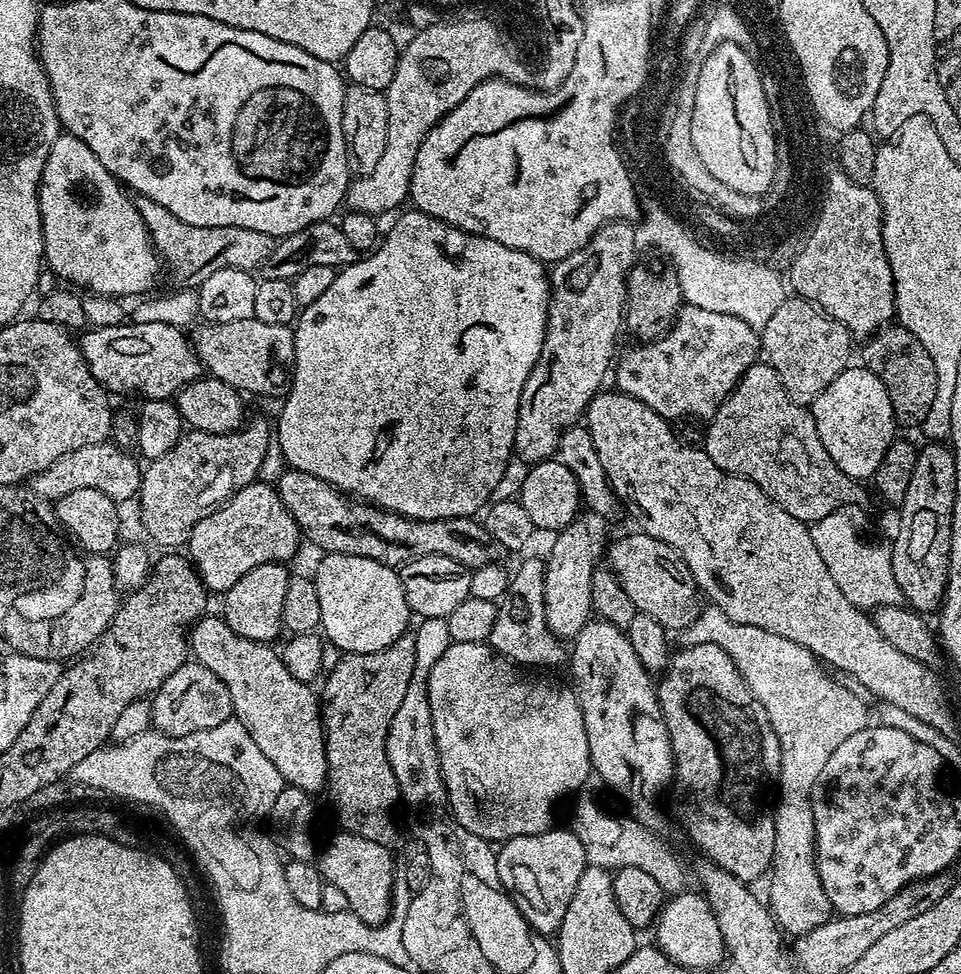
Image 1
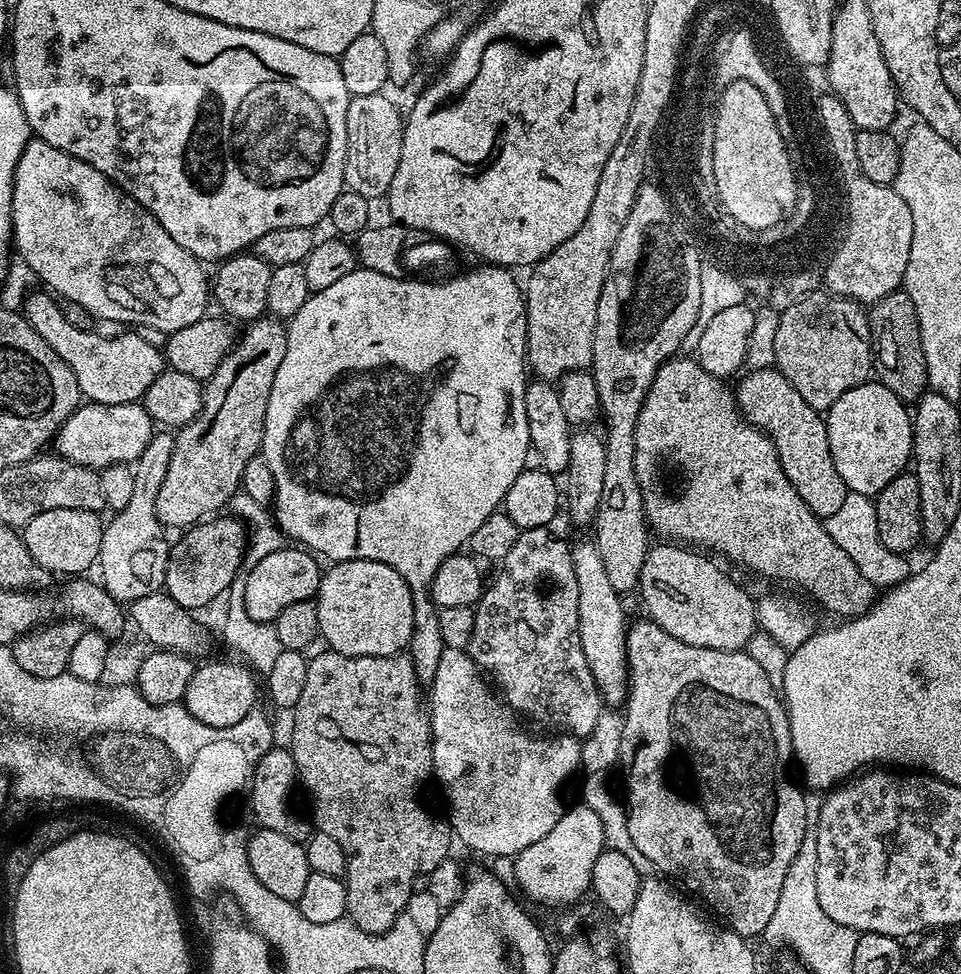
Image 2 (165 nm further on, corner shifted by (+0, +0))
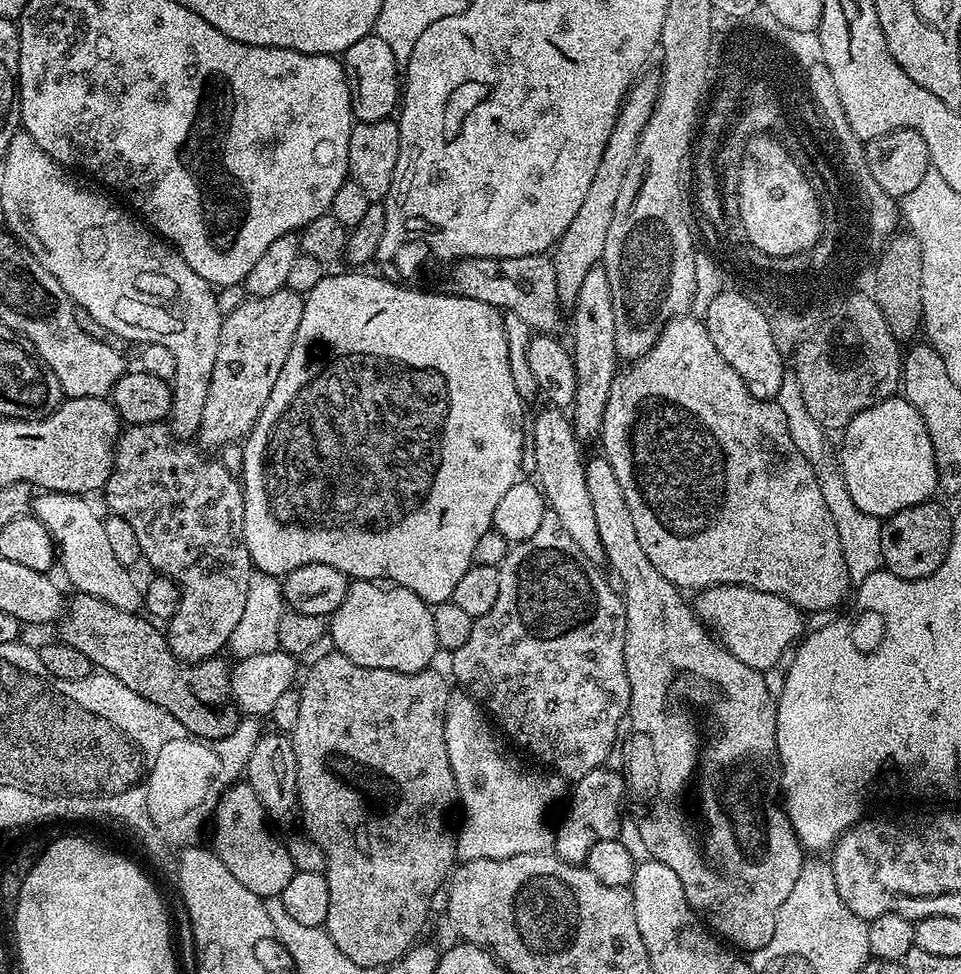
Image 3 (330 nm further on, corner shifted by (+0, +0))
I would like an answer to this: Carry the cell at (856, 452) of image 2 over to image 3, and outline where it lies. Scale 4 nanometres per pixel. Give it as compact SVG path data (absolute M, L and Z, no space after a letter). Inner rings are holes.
M903 395L878 402L858 414L842 430L844 445L838 463L846 490L862 514L887 518L915 504L924 504L938 492L938 470L934 466L934 446L926 434L922 414Z

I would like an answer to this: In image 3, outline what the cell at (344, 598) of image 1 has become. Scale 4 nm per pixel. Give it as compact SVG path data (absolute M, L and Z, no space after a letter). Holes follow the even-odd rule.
M352 580L346 590L346 598L342 598L342 606L338 606L338 610L334 610L330 617L330 640L332 636L331 647L335 651L340 652L346 658L350 658L350 662L354 662L358 666L366 666L367 668L377 668L378 670L398 670L402 674L414 674L421 672L423 668L433 667L436 652L438 653L438 645L434 638L434 618L432 617L432 608L422 598L418 598L418 594L414 594L405 588L397 588L395 586L385 586L383 583L374 580Z

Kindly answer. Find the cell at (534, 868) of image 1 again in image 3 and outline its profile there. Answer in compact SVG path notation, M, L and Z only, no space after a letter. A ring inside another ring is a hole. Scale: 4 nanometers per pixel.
M611 767L595 768L590 774L571 785L572 797L568 800L568 813L560 828L554 832L554 855L568 864L583 865L587 861L594 842L614 840L619 837L622 821L620 807L626 804L626 785L619 771L611 772Z

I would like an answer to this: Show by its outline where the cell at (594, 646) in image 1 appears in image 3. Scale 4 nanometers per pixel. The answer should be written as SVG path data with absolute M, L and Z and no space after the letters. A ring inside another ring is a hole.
M544 406L544 409L541 410L540 413L537 414L536 417L531 417L530 420L530 460L532 456L532 460L536 463L536 476L535 479L538 481L540 485L540 490L544 494L544 503L546 505L547 511L553 512L554 514L558 514L558 522L562 522L562 530L566 530L566 534L570 534L570 538L574 543L578 545L578 550L582 550L582 554L586 554L586 558L590 558L590 562L594 565L600 566L605 563L604 559L604 551L602 550L602 538L598 535L598 526L594 519L594 506L590 503L590 490L586 487L586 472L584 470L584 466L586 463L585 453L580 453L580 444L581 441L578 439L576 435L576 431L572 429L571 419L561 409L555 406Z

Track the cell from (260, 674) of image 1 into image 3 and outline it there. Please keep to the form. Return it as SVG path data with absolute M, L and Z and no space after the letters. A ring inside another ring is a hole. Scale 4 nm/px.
M41 491L32 501L31 515L37 517L46 526L46 530L52 535L58 549L58 568L64 571L64 576L73 584L76 592L85 592L94 598L102 598L102 602L110 602L110 606L118 606L118 610L139 613L142 608L142 588L131 576L129 569L118 562L108 537L105 535L104 521L101 514L95 512L87 504L83 495L74 492L50 492Z

